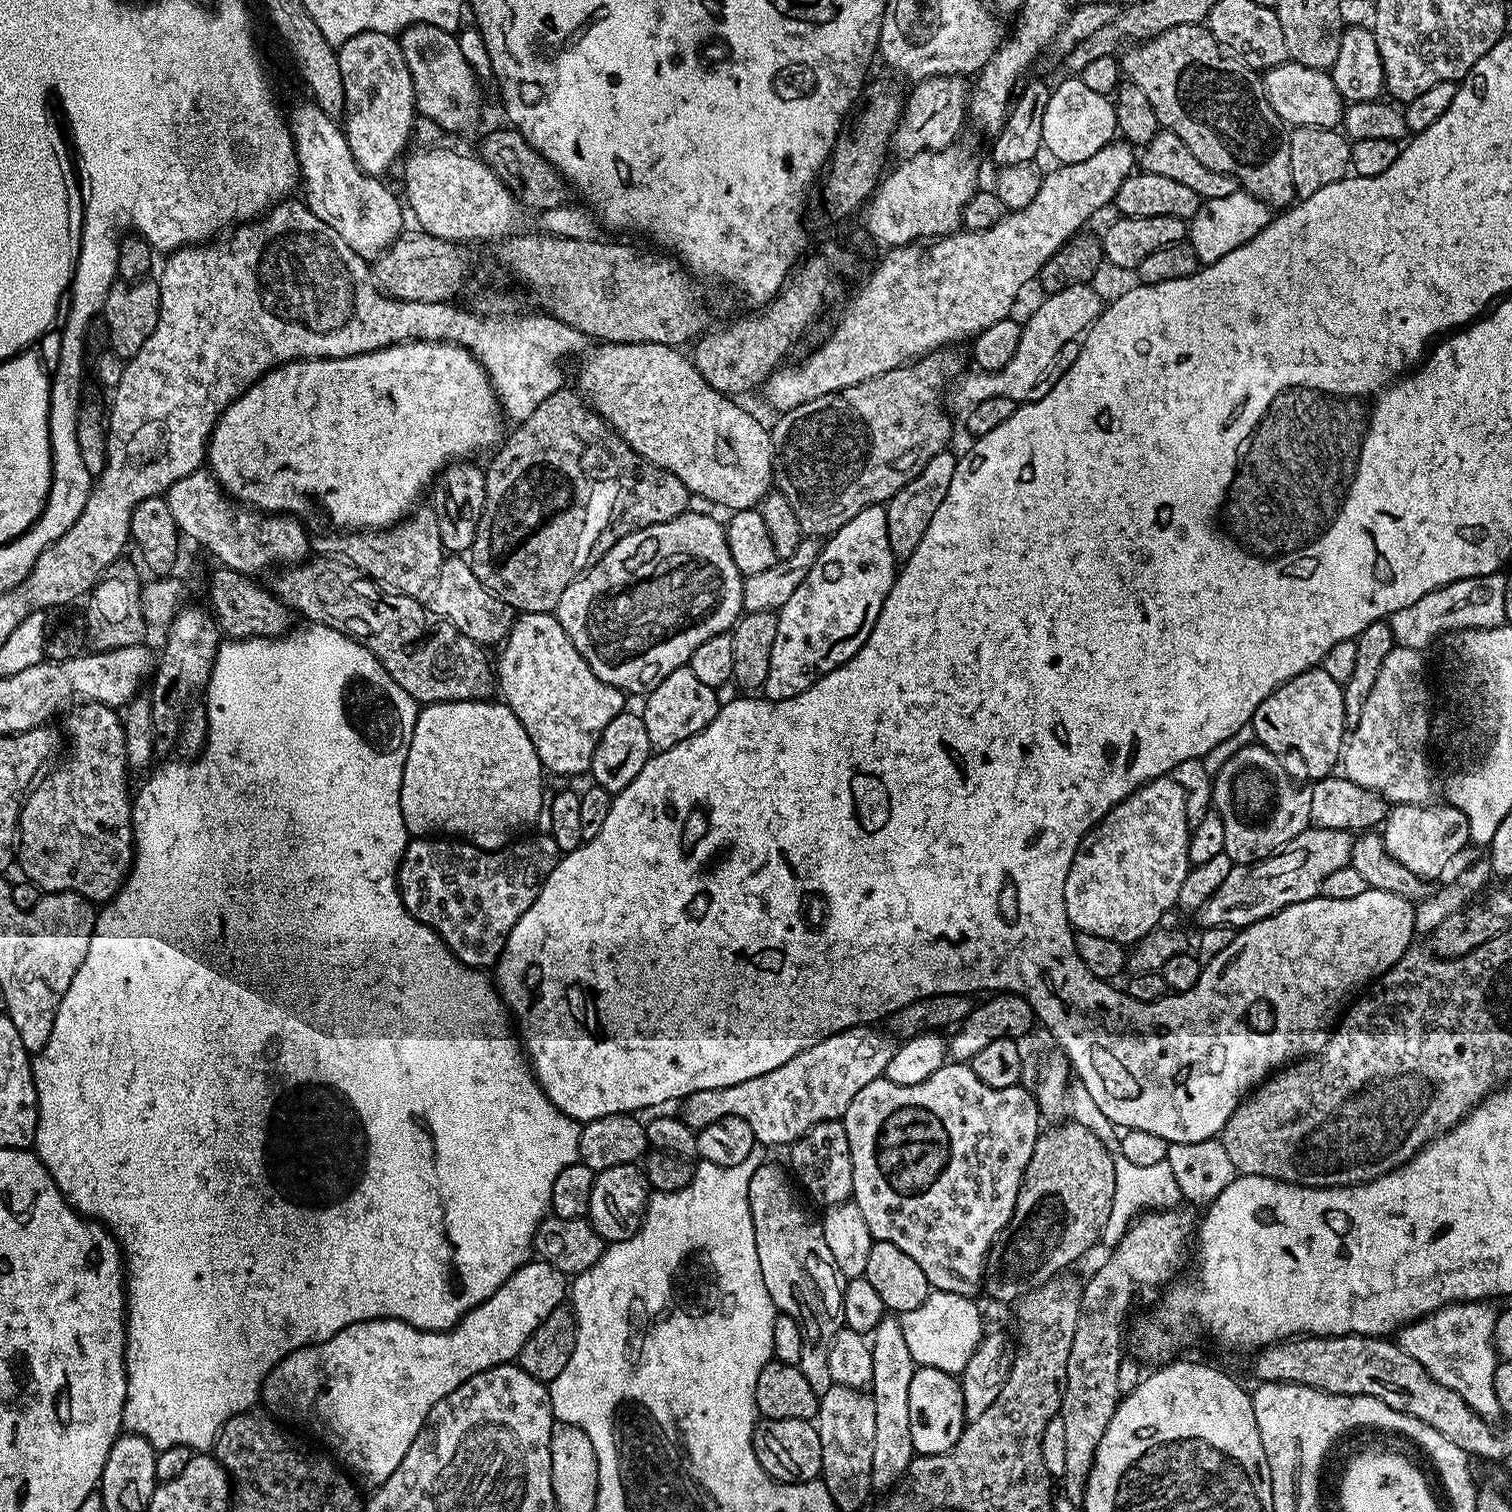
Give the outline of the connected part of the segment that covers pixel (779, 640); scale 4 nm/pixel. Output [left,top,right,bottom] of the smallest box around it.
[762,504,898,700]

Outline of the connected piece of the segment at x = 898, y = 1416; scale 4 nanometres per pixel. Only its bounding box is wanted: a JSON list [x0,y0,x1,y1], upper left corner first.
[870,1315,917,1491]

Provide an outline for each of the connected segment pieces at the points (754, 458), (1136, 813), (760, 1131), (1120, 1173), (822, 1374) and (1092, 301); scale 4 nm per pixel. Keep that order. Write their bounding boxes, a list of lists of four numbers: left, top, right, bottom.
[[578,344,773,509],[1064,775,1190,946],[679,1026,898,1147],[1067,1082,1183,1250],[748,1162,845,1394],[946,284,1105,413]]

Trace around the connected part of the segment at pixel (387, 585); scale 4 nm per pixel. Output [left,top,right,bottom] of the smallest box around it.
[336,511,446,597]

